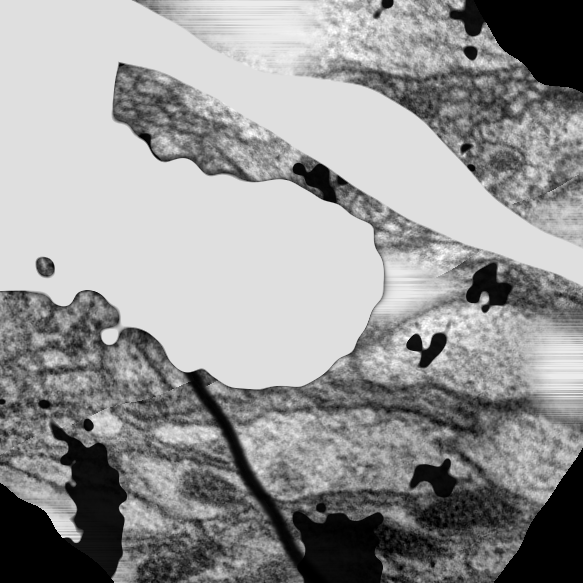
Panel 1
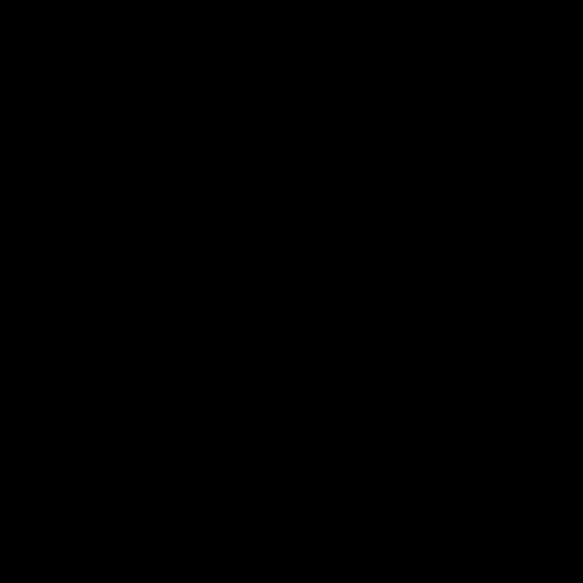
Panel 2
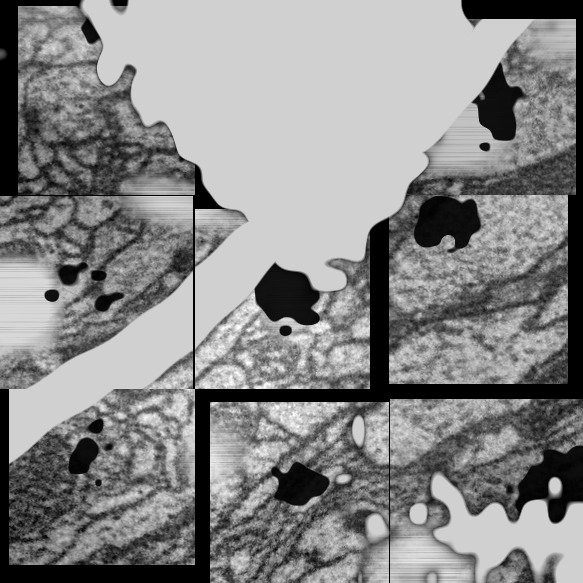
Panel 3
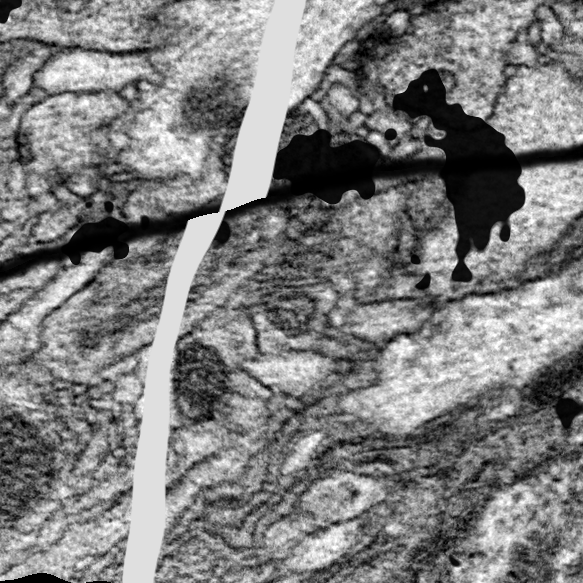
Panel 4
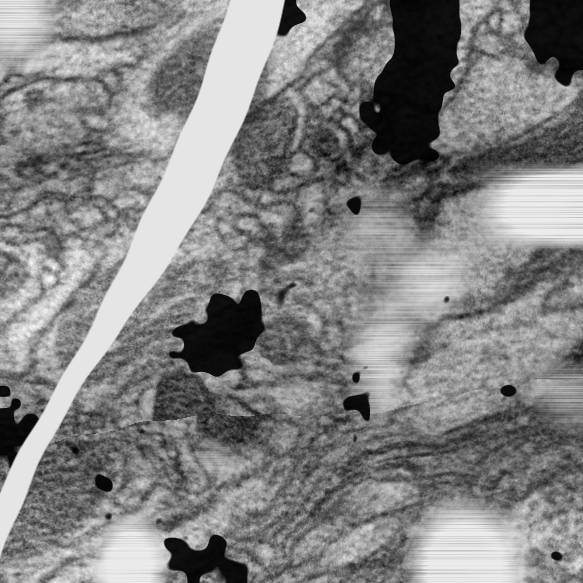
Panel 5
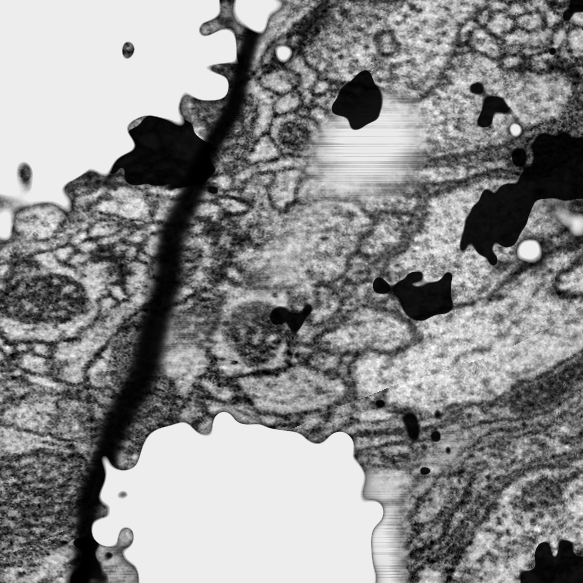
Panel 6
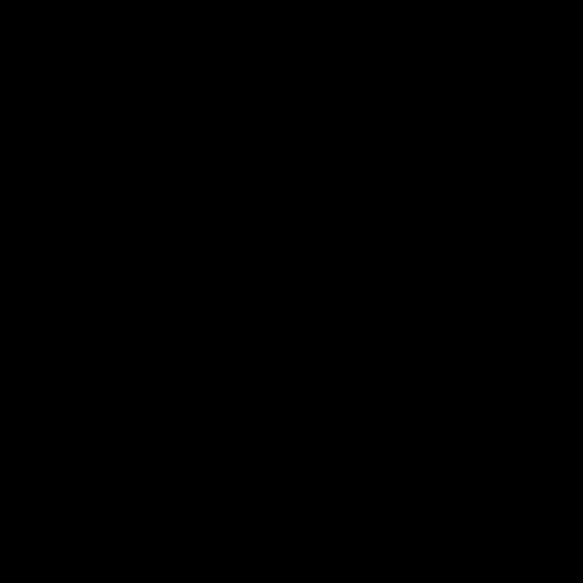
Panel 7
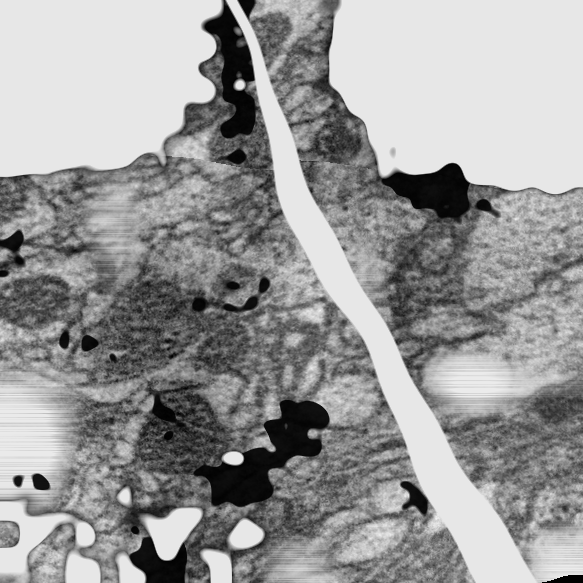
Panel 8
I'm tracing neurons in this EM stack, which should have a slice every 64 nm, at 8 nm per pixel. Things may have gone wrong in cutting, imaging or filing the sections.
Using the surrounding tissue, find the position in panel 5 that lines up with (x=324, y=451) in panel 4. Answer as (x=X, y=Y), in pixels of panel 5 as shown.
(x=349, y=460)

